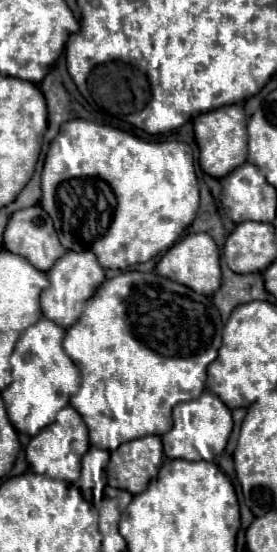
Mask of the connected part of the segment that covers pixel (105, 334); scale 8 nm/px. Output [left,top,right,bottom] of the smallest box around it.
[63,272,223,450]

